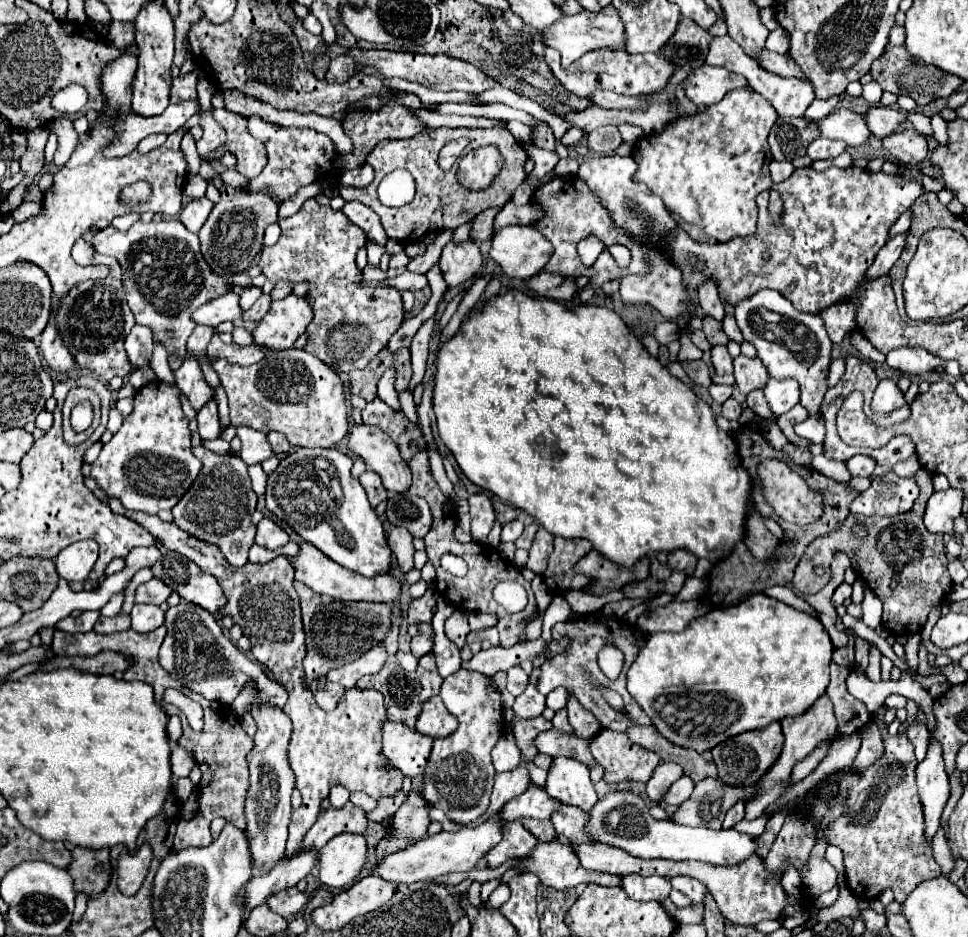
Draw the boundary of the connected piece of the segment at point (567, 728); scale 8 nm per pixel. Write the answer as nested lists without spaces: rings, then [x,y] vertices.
[[[561,709],[561,711],[557,711],[557,713],[555,713],[555,717],[553,717],[553,727],[555,727],[557,731],[571,733],[571,725],[569,725],[567,711],[565,711],[565,709]]]

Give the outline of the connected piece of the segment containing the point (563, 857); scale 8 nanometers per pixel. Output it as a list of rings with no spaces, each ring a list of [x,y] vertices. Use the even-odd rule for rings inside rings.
[[[557,839],[549,843],[539,841],[539,847],[517,863],[517,869],[535,873],[543,885],[553,889],[569,889],[579,883],[597,883],[607,887],[619,885],[619,875],[583,869],[575,851],[571,851],[571,845],[563,845]]]

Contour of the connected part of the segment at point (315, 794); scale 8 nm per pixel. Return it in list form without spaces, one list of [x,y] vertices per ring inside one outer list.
[[[109,499],[109,507],[113,513],[119,513],[145,527],[163,547],[185,555],[197,567],[201,567],[201,571],[207,571],[217,579],[227,597],[227,605],[221,613],[229,615],[233,623],[243,629],[243,635],[251,641],[253,657],[263,663],[287,689],[289,699],[283,713],[293,721],[293,735],[287,755],[291,769],[297,777],[297,789],[303,797],[301,807],[293,811],[289,823],[289,839],[285,851],[287,855],[293,855],[295,849],[301,845],[307,829],[311,827],[311,823],[315,823],[319,815],[321,801],[329,797],[329,789],[333,785],[343,785],[351,793],[363,791],[373,799],[379,799],[383,795],[395,795],[395,791],[401,789],[403,773],[395,765],[391,765],[385,755],[381,755],[381,727],[383,719],[387,719],[383,695],[375,689],[349,689],[345,691],[331,715],[315,703],[313,693],[305,683],[305,631],[301,623],[299,597],[293,589],[293,567],[289,563],[289,557],[277,557],[265,565],[247,563],[245,567],[231,567],[215,545],[203,543],[187,535],[175,523],[163,523],[157,515],[129,511],[117,499]]]

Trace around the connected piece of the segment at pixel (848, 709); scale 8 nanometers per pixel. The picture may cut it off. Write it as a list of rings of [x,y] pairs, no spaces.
[[[831,661],[831,683],[829,683],[826,693],[835,705],[835,717],[839,723],[839,735],[835,735],[835,739],[849,737],[855,731],[861,731],[861,727],[865,727],[873,719],[873,715],[867,711],[865,703],[861,703],[853,695],[849,695],[847,687],[845,687],[845,679],[849,677],[849,673],[851,671],[847,667]]]

